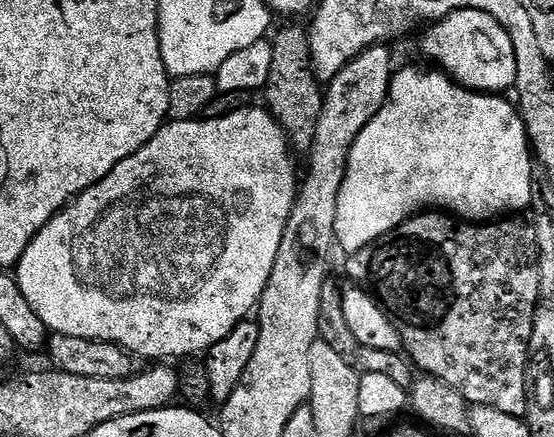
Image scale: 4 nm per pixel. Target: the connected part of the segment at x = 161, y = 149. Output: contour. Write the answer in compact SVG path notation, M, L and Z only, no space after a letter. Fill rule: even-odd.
M265 107L238 108L227 116L218 116L215 120L199 118L197 120L170 120L136 154L124 158L96 186L84 190L76 200L70 201L61 212L57 212L32 238L28 250L18 260L16 279L24 298L32 310L40 316L46 328L60 336L88 338L118 344L134 353L135 357L147 356L150 362L166 362L169 356L194 358L210 351L220 338L228 338L241 320L247 319L257 309L272 266L276 266L276 254L280 250L280 238L284 238L286 223L298 196L300 172L294 169L295 157L290 142Z

